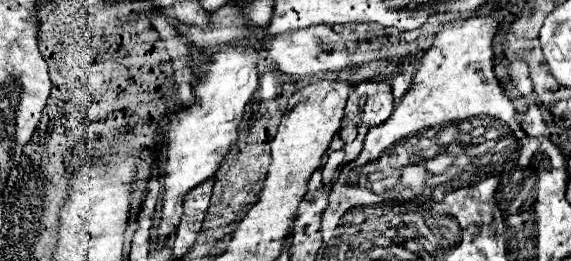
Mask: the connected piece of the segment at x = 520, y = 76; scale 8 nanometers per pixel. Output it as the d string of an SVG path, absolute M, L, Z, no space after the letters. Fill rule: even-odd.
M520 61L510 63L510 77L512 77L512 81L516 83L518 91L520 91L520 89L532 89L532 85L530 85L530 81L528 81L528 67L526 67L524 63L520 63Z

